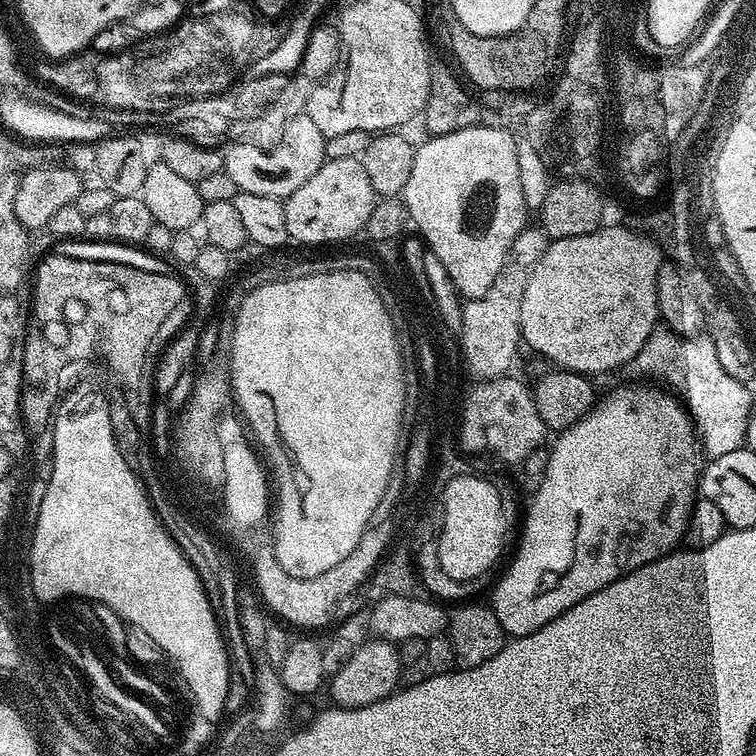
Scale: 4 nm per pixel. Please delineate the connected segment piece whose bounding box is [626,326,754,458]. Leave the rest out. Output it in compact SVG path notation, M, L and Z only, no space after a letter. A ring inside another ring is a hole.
M657 326L652 329L650 338L646 338L639 354L626 365L626 372L632 376L653 376L656 382L664 379L663 383L682 397L705 457L730 454L730 450L745 447L754 397L742 382L738 382L738 378L730 378L730 374L722 370L722 362L718 362L714 342L709 335L680 336L667 326Z

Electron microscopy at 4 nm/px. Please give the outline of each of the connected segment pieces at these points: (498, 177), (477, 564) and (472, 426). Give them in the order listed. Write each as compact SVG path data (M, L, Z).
M503 127L459 129L454 134L433 136L425 139L424 145L416 148L414 170L410 170L410 182L406 182L402 199L408 208L409 221L414 225L427 251L445 267L449 282L465 301L482 298L498 270L508 257L514 238L526 226L524 220L530 210L522 198L522 181L518 179L518 154L512 136Z
M478 474L474 480L462 479L452 483L451 488L448 488L447 512L444 543L437 550L439 561L444 561L442 570L446 570L446 574L455 580L479 581L479 576L486 575L504 552L504 535L508 532L508 520L504 517L504 500L500 497L499 490L483 475Z
M512 374L483 380L467 389L459 414L458 444L461 449L473 454L489 452L513 466L519 465L533 450L545 443L546 429L538 414L529 385L515 380Z

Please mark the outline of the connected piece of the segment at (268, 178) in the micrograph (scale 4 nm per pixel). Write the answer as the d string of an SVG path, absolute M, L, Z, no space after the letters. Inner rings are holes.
M306 114L296 116L284 128L280 141L267 152L256 144L232 144L223 149L224 167L222 171L230 174L236 189L250 194L266 194L277 198L287 198L302 186L324 165L324 142L322 130Z

